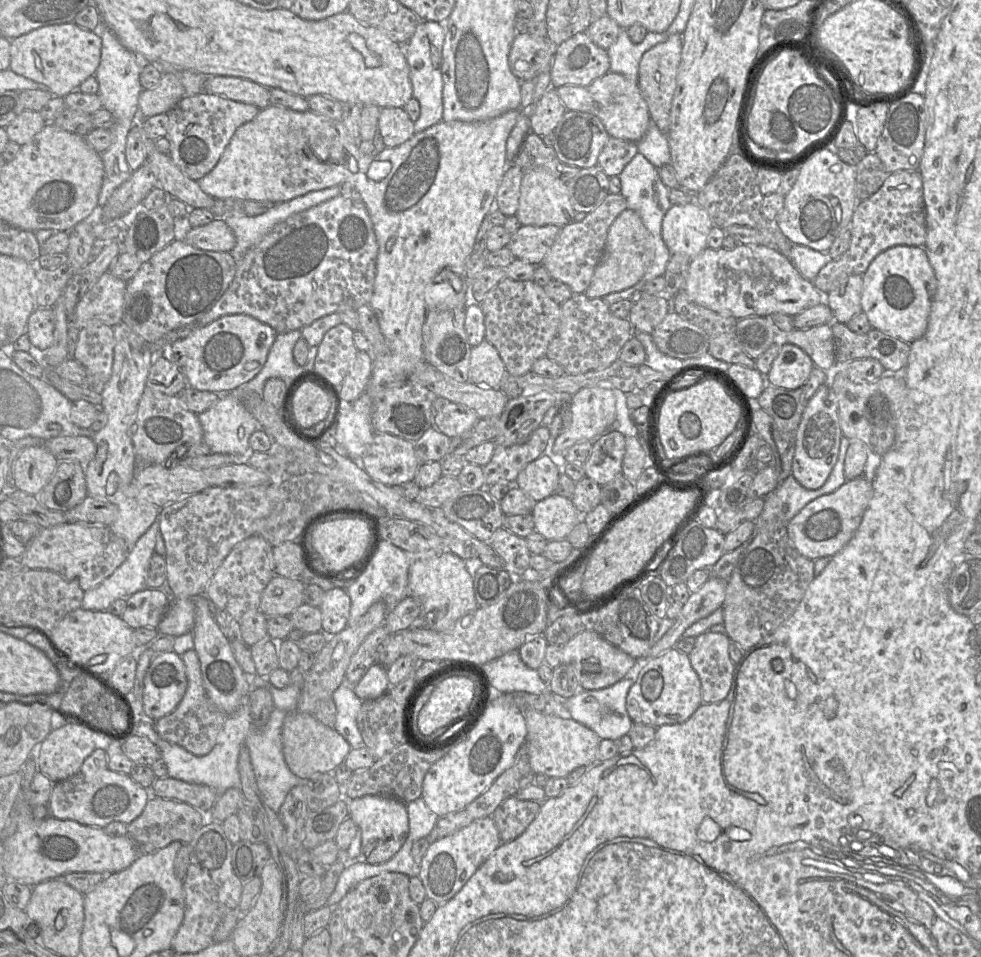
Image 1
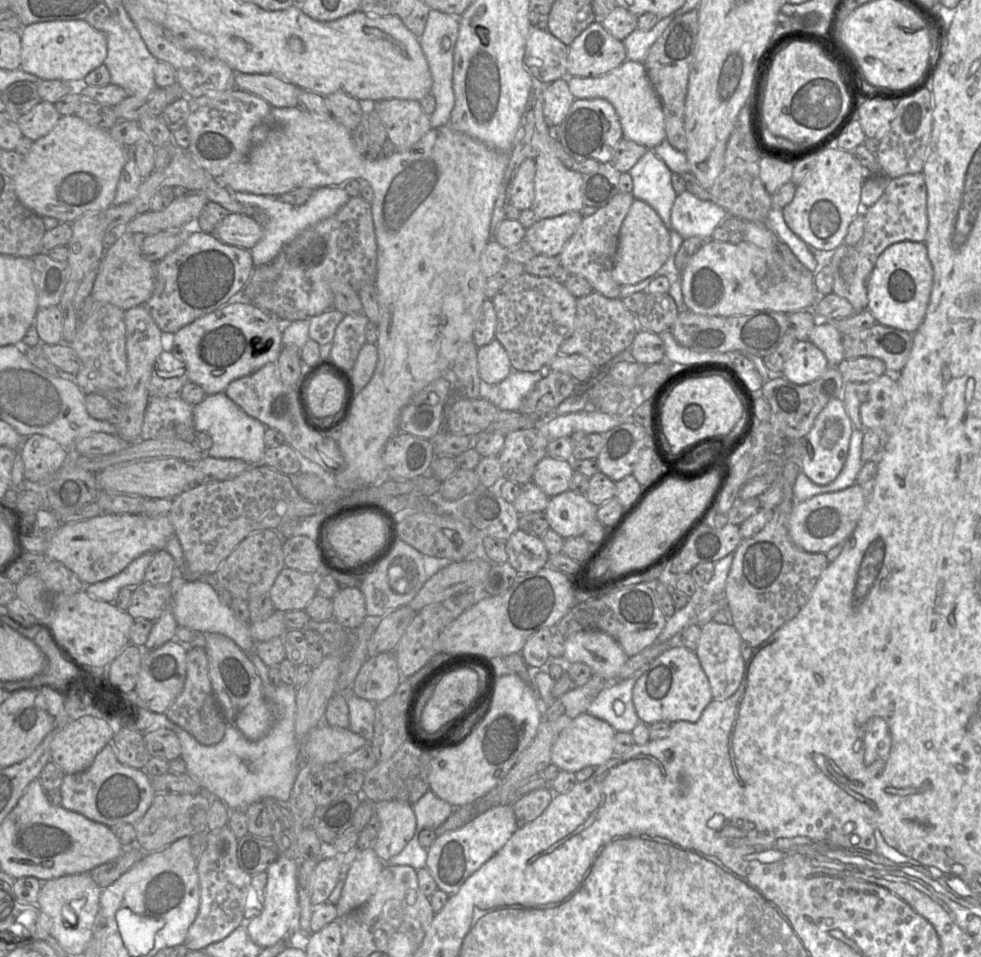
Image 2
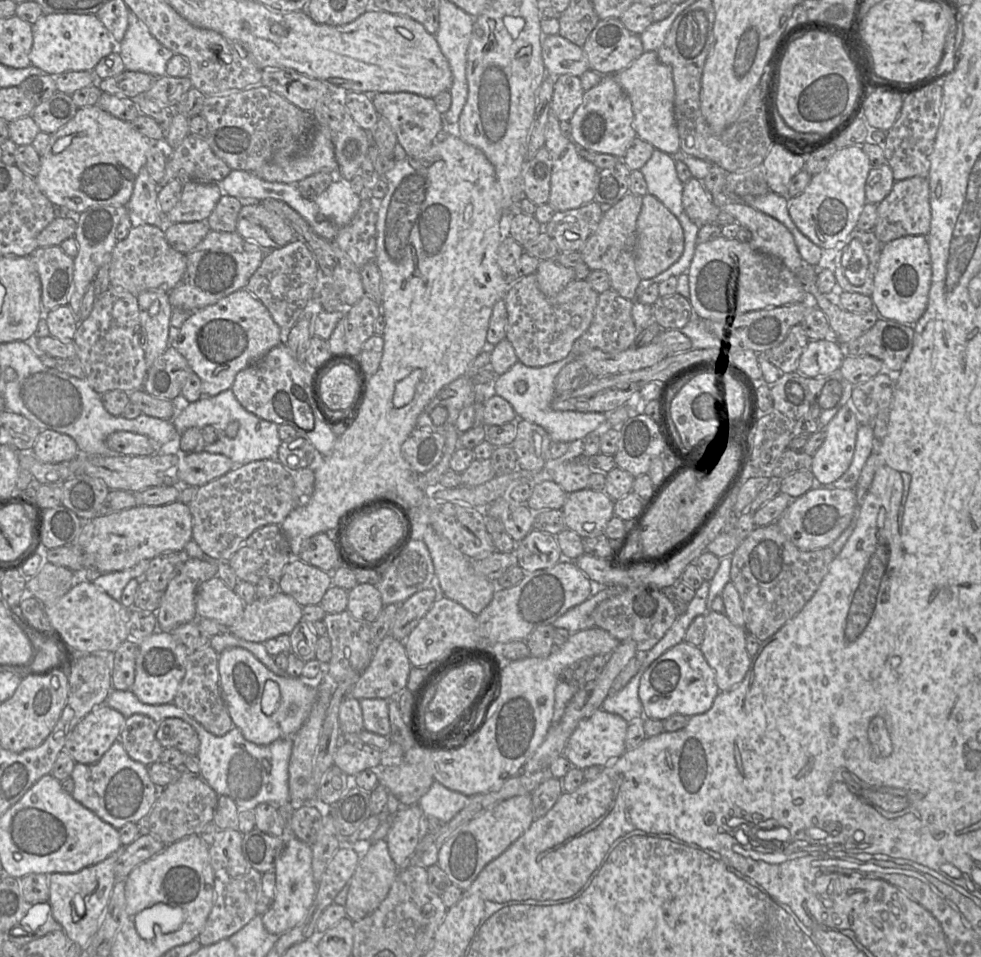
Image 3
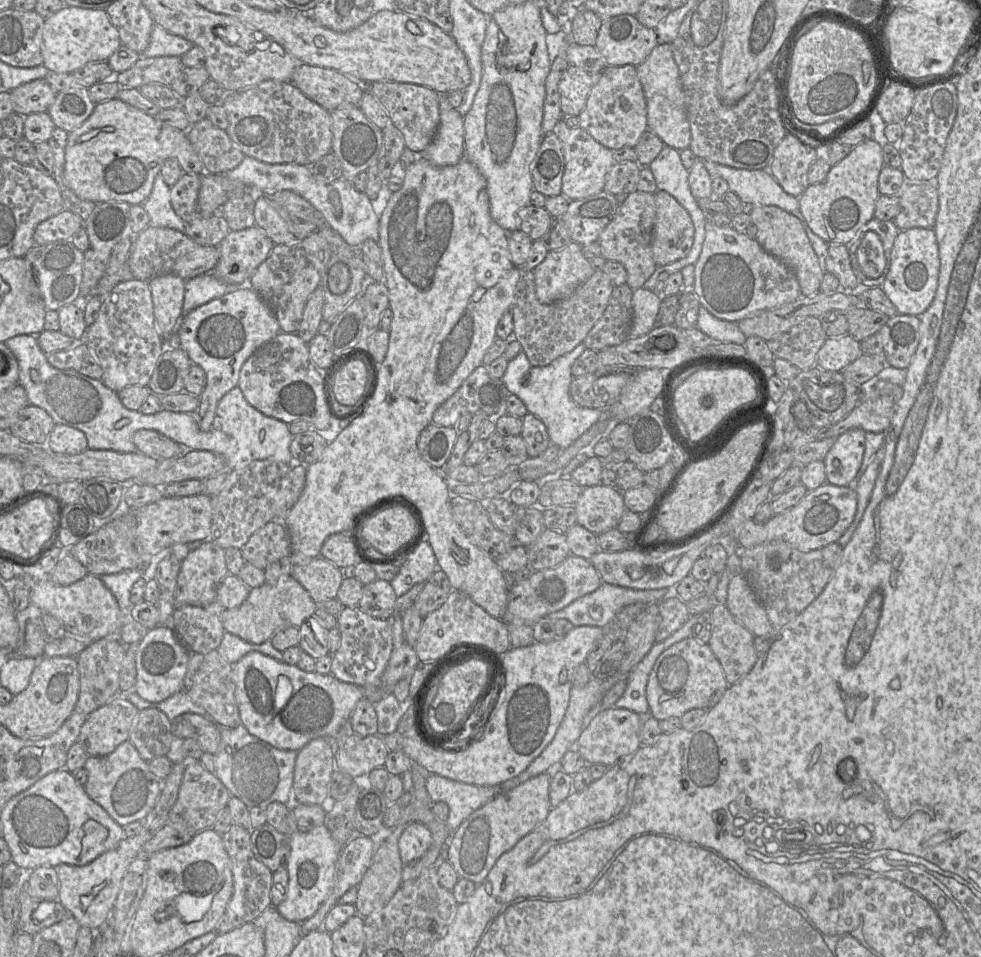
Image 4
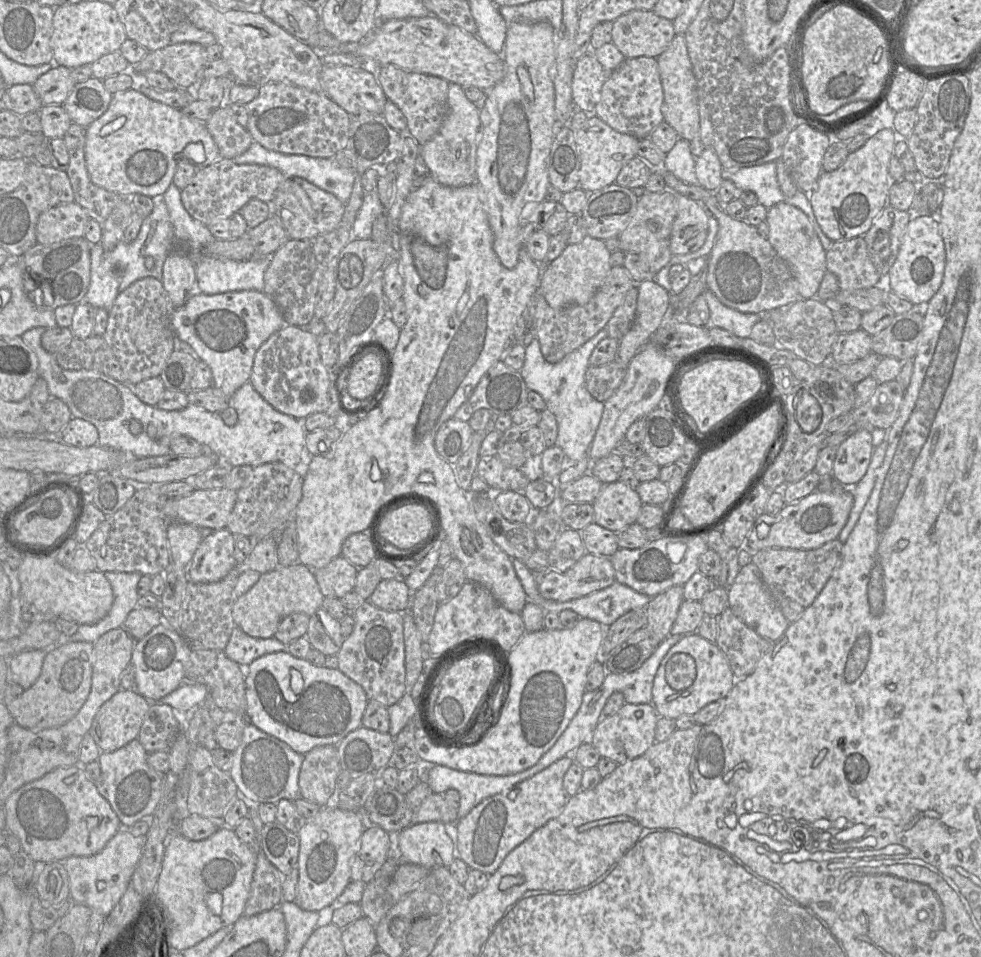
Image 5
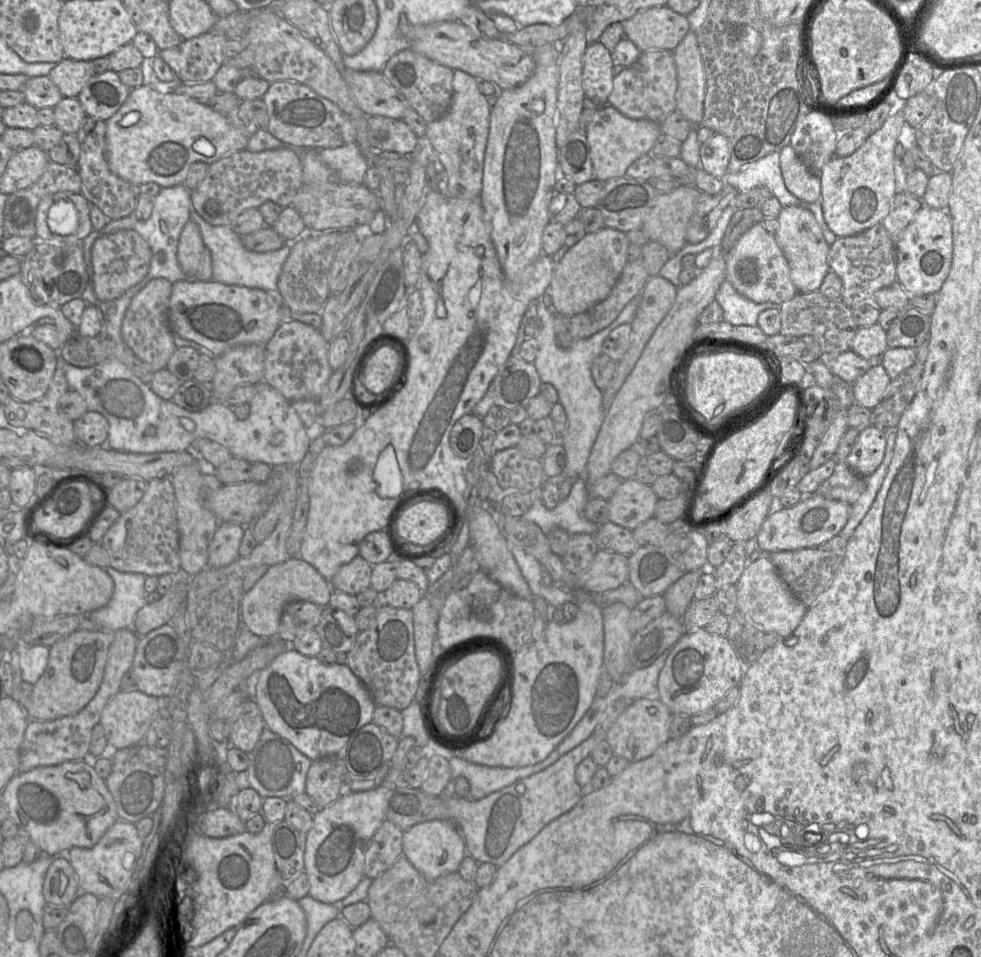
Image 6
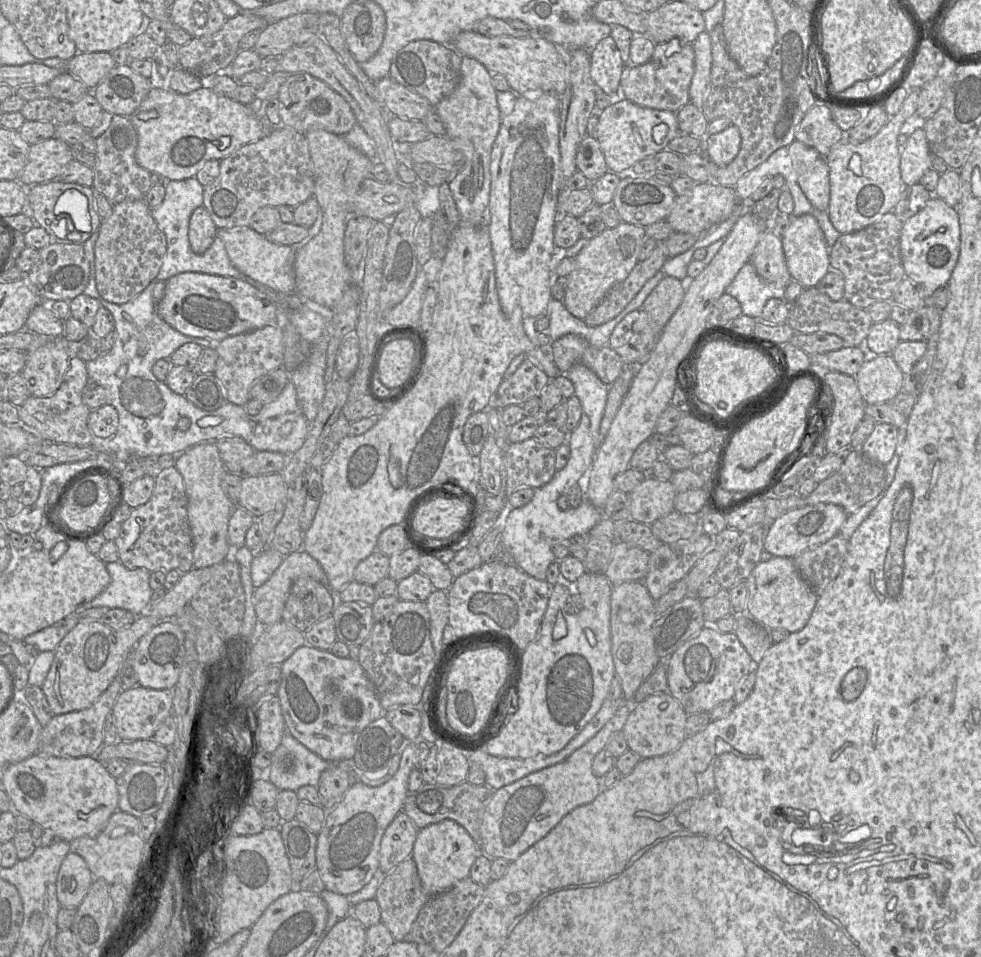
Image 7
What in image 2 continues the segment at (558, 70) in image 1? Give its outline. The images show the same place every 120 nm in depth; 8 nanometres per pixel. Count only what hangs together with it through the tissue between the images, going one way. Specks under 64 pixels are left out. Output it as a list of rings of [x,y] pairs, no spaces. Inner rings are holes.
[[[597,20],[568,46],[568,77],[597,77],[627,60],[621,40],[613,37]]]

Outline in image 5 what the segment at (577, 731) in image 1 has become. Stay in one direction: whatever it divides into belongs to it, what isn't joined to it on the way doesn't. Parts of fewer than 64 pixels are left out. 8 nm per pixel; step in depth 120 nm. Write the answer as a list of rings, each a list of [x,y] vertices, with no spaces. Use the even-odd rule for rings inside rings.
[[[625,703],[617,713],[599,721],[590,742],[602,758],[611,759],[618,765],[626,763],[643,755],[655,743],[655,730],[659,717],[653,704]]]

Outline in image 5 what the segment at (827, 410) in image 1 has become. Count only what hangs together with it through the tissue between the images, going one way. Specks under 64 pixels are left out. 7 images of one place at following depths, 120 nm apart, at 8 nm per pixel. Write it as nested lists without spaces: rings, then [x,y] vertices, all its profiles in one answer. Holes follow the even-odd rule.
[[[860,429],[840,444],[832,469],[832,478],[853,488],[866,474],[874,446],[870,430]]]

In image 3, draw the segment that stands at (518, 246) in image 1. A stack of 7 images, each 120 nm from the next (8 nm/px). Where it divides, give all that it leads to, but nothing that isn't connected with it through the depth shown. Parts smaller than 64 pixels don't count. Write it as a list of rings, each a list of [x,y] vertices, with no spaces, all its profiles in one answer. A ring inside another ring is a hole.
[[[591,201],[579,208],[555,212],[543,225],[543,231],[554,239],[559,251],[580,251],[598,226],[604,211]]]

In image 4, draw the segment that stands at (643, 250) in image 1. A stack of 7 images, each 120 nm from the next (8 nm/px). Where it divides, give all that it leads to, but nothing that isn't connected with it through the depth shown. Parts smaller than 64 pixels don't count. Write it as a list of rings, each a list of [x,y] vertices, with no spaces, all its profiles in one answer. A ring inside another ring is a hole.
[[[665,191],[654,193],[656,217],[652,252],[657,266],[686,257],[693,245],[695,229],[689,213]]]

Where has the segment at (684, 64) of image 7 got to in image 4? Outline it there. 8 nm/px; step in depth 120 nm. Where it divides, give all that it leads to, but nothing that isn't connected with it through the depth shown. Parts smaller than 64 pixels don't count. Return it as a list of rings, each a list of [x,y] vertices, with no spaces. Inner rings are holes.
[[[607,66],[591,89],[585,108],[578,118],[579,127],[603,146],[611,150],[634,148],[640,136],[648,130],[647,104],[636,66]]]

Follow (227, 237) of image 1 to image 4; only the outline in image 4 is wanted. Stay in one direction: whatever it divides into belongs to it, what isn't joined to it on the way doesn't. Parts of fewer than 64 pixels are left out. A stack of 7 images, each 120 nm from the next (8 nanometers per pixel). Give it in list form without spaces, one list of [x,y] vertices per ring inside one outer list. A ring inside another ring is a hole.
[[[290,190],[255,193],[254,218],[255,226],[263,229],[275,245],[300,242],[320,228],[328,226],[317,209]]]

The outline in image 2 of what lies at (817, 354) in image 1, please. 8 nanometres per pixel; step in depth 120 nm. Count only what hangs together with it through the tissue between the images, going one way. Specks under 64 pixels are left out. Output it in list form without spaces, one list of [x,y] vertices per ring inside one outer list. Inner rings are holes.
[[[818,321],[812,329],[808,341],[824,353],[830,367],[837,367],[845,359],[842,334],[834,323]]]

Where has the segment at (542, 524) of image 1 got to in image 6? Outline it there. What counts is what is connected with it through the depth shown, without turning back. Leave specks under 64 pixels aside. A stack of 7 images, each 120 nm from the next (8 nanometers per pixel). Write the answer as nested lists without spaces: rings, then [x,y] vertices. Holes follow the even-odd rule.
[[[632,477],[623,480],[608,501],[608,521],[634,530],[654,517],[659,498],[651,485],[643,484]]]

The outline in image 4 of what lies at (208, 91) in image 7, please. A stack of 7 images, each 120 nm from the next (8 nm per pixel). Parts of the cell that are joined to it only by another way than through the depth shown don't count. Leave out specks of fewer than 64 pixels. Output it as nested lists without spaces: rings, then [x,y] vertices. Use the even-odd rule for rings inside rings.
[[[119,98],[97,103],[91,115],[78,128],[68,132],[64,184],[83,200],[142,205],[166,159],[177,160],[185,174],[206,173],[186,132],[162,124]]]

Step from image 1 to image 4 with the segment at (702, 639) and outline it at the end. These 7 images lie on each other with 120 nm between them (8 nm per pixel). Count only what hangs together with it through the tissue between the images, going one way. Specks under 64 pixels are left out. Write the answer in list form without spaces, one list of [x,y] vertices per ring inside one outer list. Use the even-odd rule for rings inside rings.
[[[715,604],[710,611],[712,617],[709,647],[719,660],[729,685],[744,677],[757,662],[758,655],[754,648],[754,635],[741,624],[725,604]]]

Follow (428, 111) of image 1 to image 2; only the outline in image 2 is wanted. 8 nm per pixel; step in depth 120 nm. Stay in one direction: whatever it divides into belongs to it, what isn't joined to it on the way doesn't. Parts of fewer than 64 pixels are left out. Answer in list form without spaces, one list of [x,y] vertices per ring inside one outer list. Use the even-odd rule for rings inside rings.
[[[431,10],[427,18],[424,32],[418,38],[433,79],[431,95],[435,98],[436,107],[434,112],[430,115],[432,128],[449,125],[450,115],[455,104],[452,78],[454,48],[459,32],[458,18],[459,17],[438,10]]]

